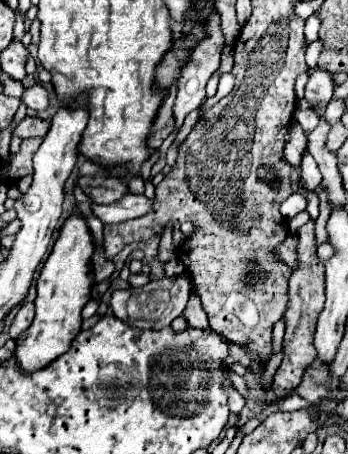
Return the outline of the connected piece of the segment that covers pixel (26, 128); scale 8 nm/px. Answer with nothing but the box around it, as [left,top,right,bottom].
[16,117,50,139]

